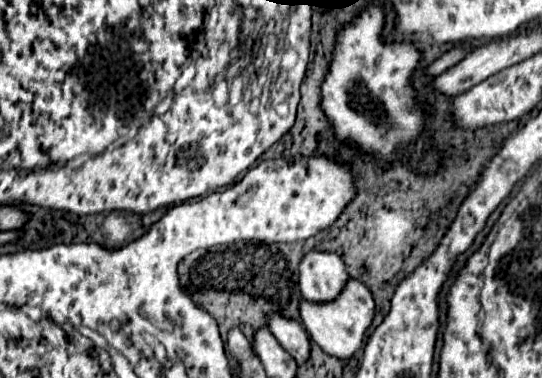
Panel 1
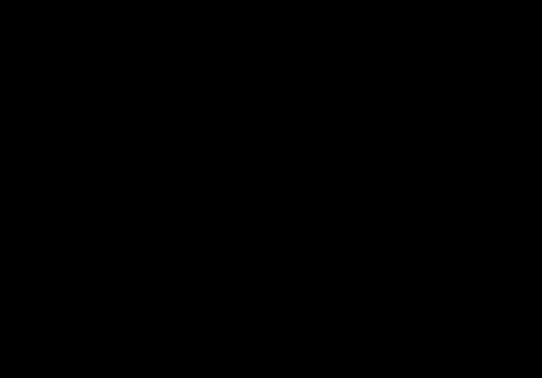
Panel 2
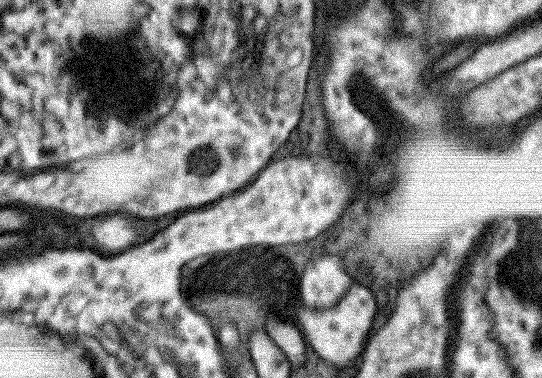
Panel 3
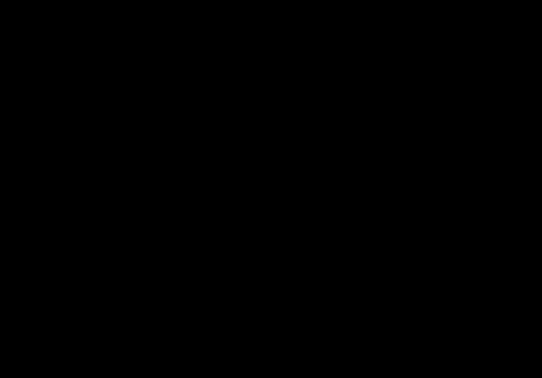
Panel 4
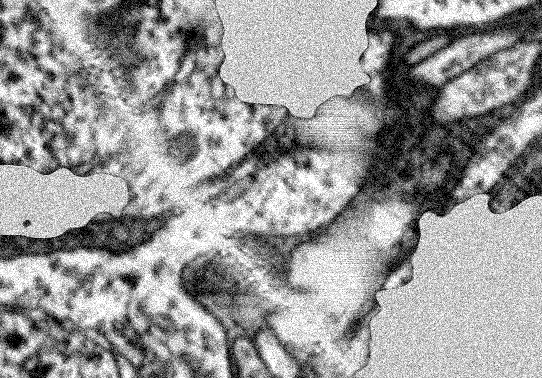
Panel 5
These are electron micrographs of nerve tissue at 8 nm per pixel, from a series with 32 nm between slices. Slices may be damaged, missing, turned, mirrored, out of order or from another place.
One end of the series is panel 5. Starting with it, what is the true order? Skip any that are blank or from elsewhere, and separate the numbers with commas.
5, 1, 3

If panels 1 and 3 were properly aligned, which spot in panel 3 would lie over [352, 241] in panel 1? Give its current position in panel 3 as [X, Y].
[355, 241]

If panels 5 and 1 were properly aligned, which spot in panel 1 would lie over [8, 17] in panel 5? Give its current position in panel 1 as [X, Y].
[13, 14]

